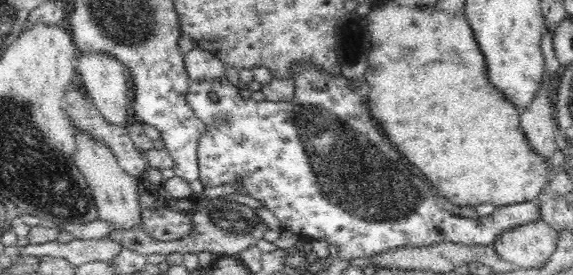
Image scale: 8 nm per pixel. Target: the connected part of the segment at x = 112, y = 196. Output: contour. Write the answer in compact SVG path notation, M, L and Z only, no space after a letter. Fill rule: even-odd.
M74 131L75 150L73 160L80 168L92 191L94 203L98 210L98 218L115 225L113 229L139 228L142 221L141 207L138 201L138 183L124 172L119 165L117 157L103 141L97 141L81 131Z

